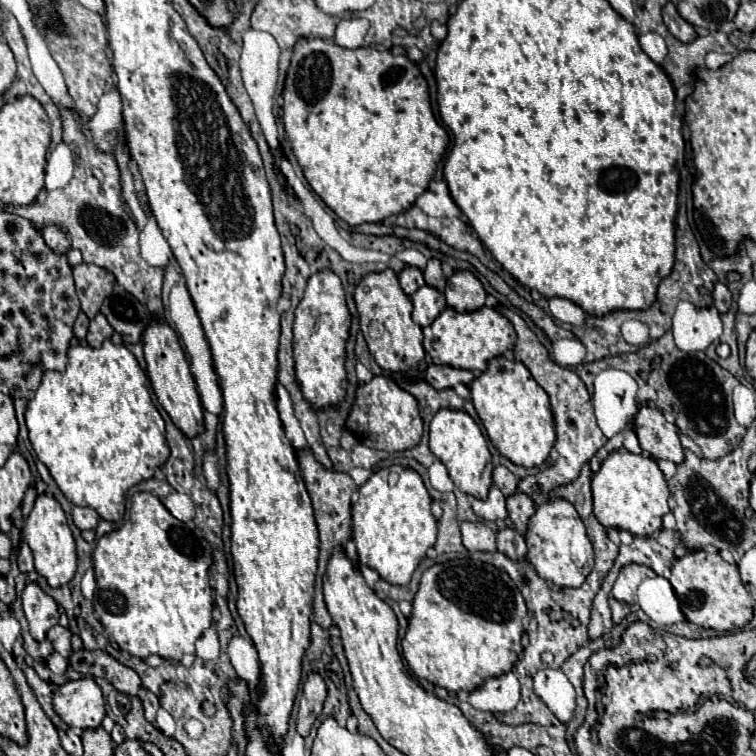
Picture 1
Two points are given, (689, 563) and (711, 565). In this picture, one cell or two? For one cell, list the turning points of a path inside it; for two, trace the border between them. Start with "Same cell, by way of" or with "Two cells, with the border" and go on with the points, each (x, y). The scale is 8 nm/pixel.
Same cell, by way of (699, 568)

